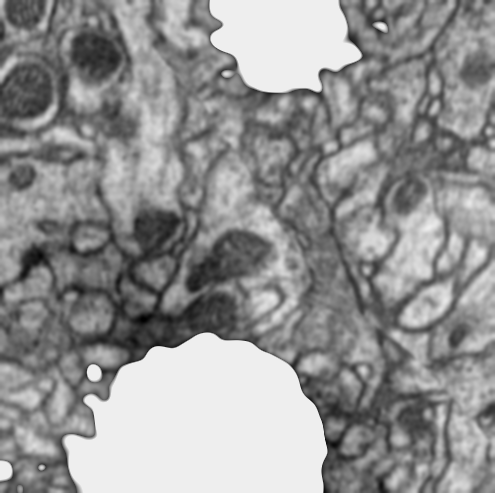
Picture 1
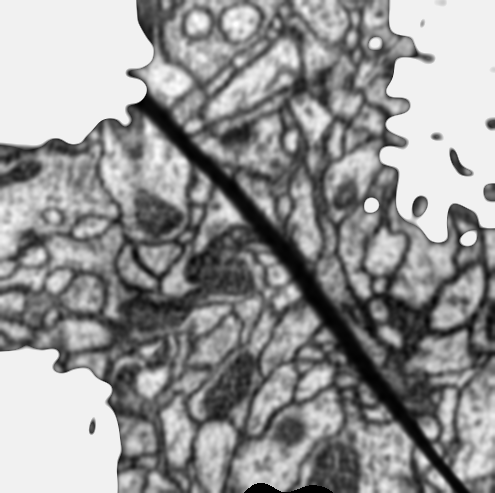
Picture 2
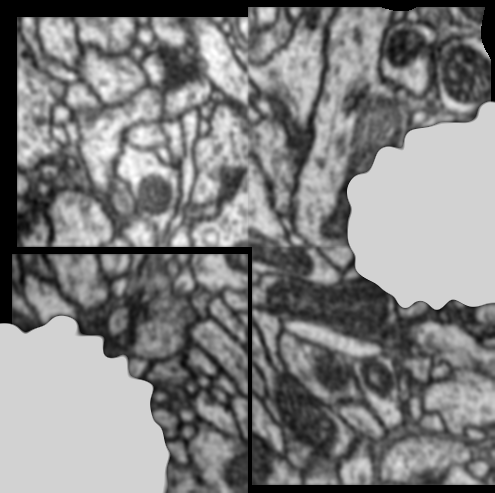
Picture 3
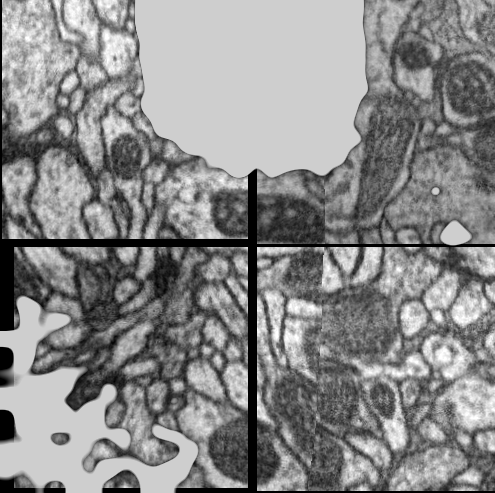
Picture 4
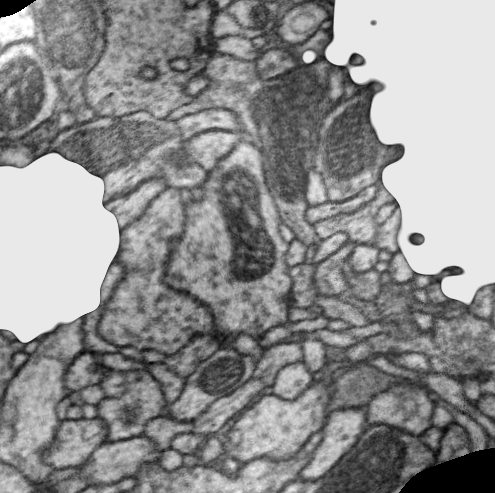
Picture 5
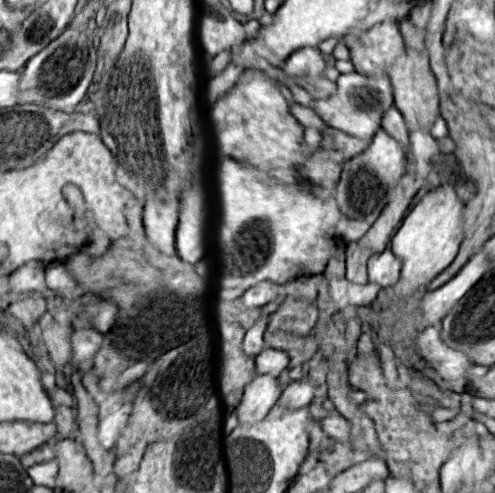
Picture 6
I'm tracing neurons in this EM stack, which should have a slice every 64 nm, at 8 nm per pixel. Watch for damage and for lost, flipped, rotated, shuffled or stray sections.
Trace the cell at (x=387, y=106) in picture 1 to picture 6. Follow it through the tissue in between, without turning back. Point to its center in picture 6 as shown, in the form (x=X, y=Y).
(x=348, y=146)

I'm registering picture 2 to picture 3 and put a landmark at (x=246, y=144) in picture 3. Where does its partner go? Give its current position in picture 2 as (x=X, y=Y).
(x=242, y=151)

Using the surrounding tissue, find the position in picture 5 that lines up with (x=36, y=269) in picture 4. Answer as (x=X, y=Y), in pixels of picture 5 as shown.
(x=357, y=440)

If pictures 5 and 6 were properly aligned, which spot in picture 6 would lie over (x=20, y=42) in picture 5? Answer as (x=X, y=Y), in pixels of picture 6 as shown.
(x=13, y=92)

